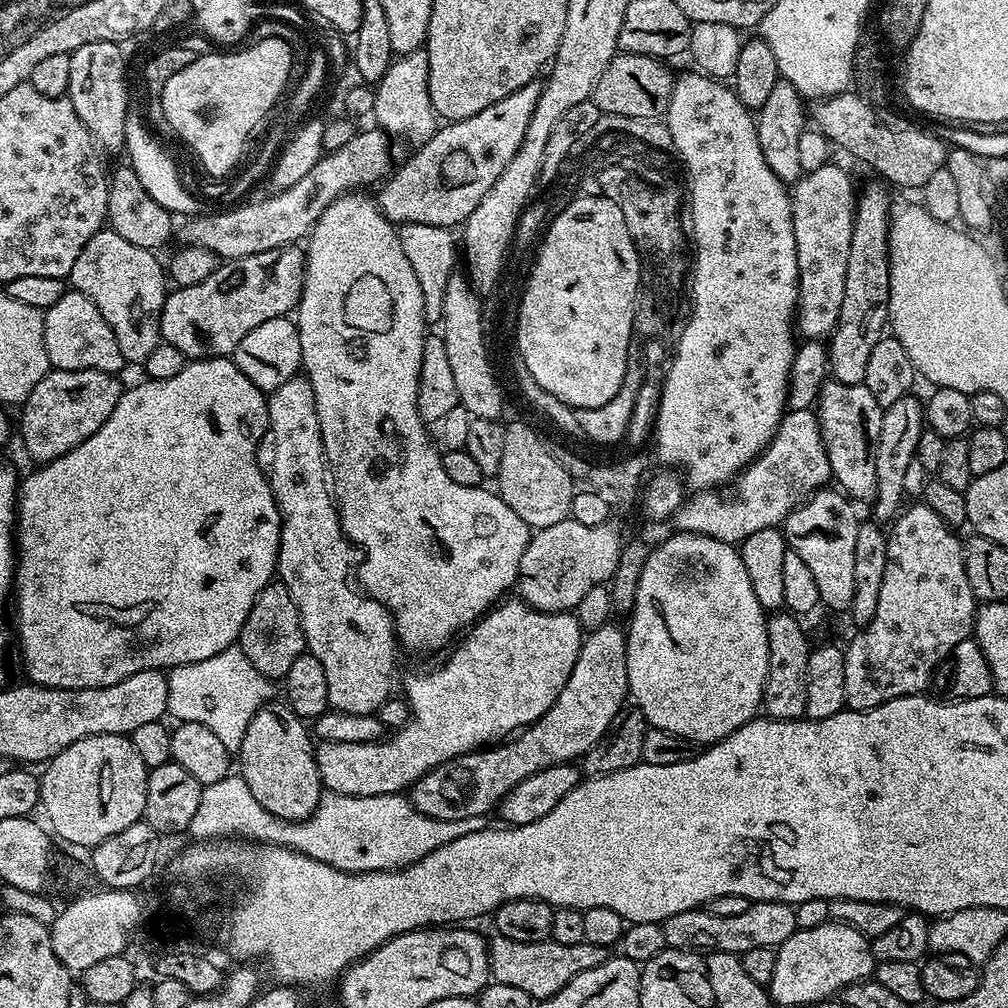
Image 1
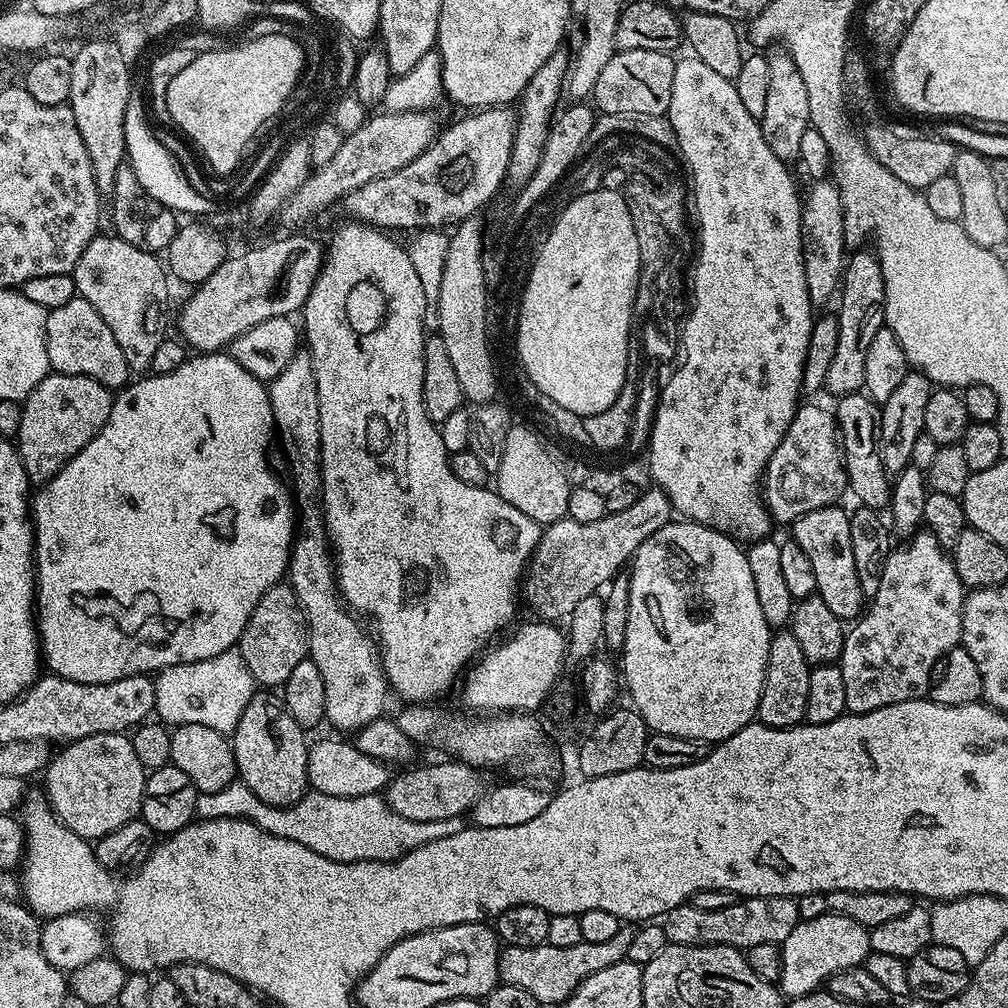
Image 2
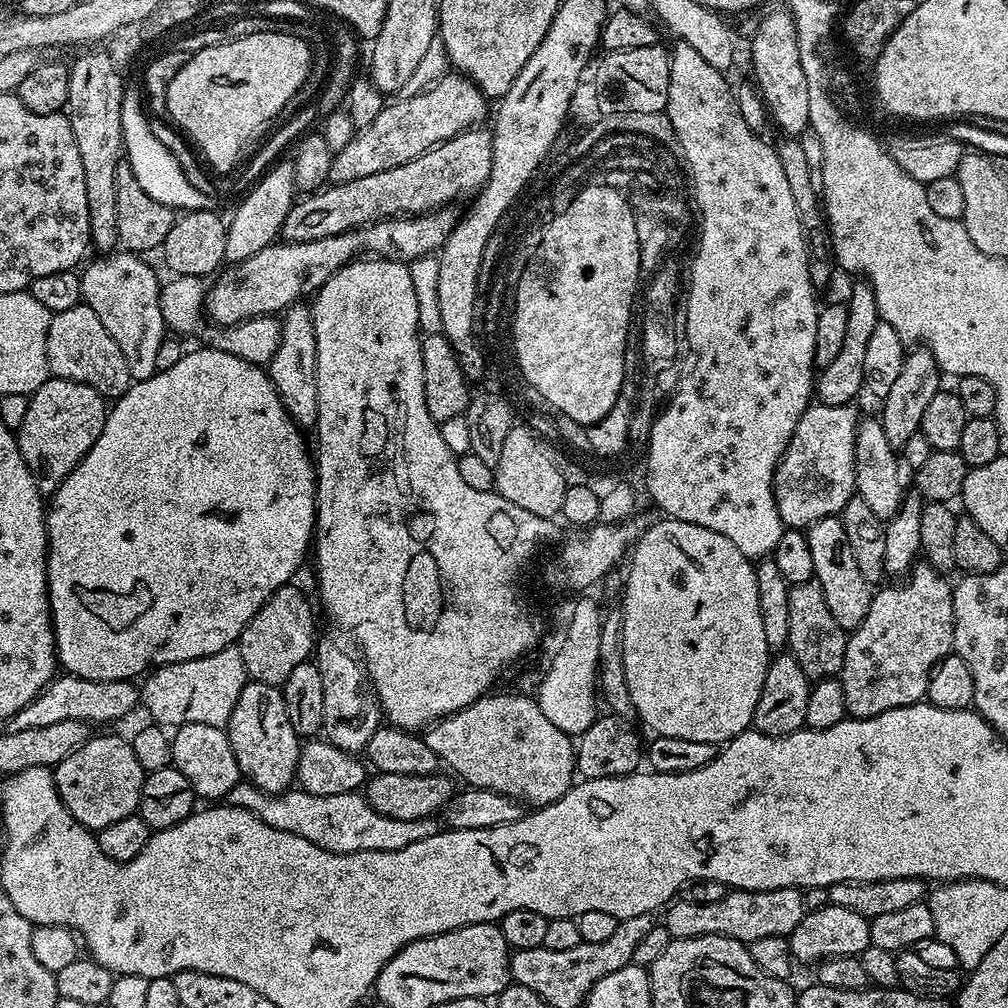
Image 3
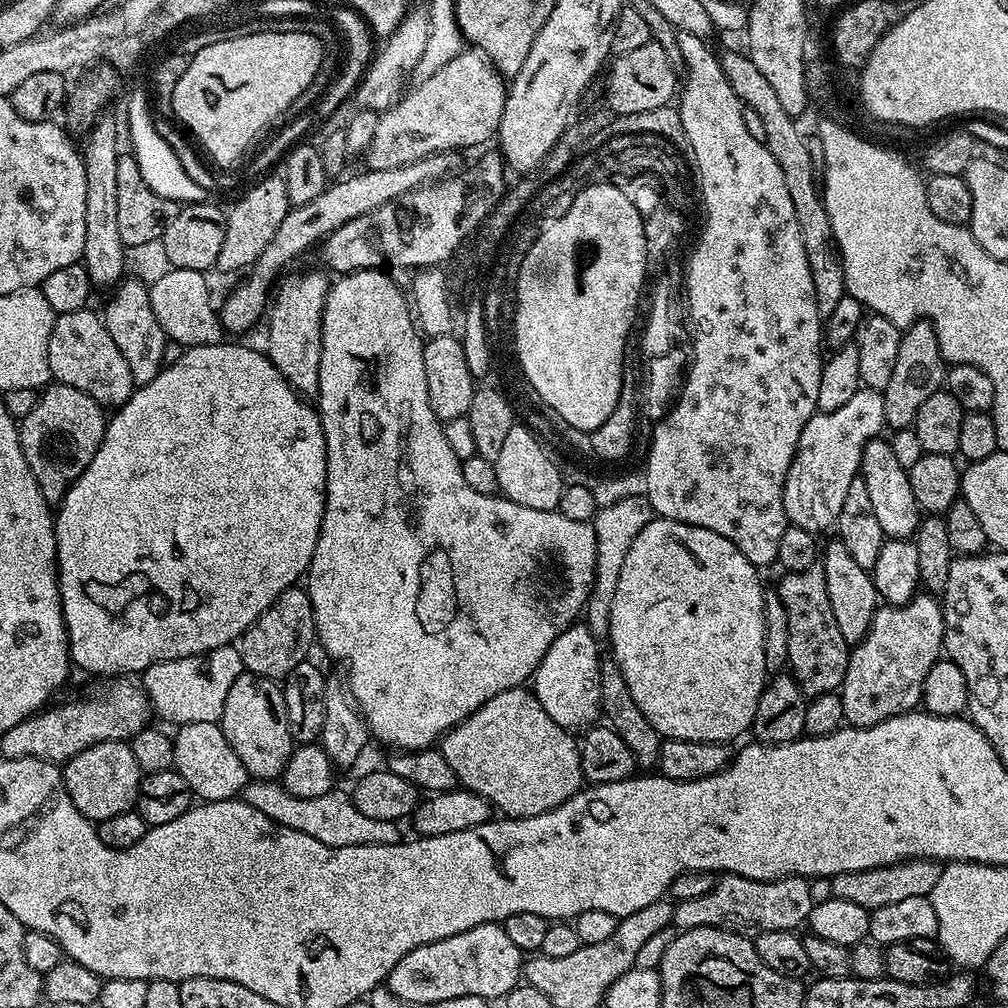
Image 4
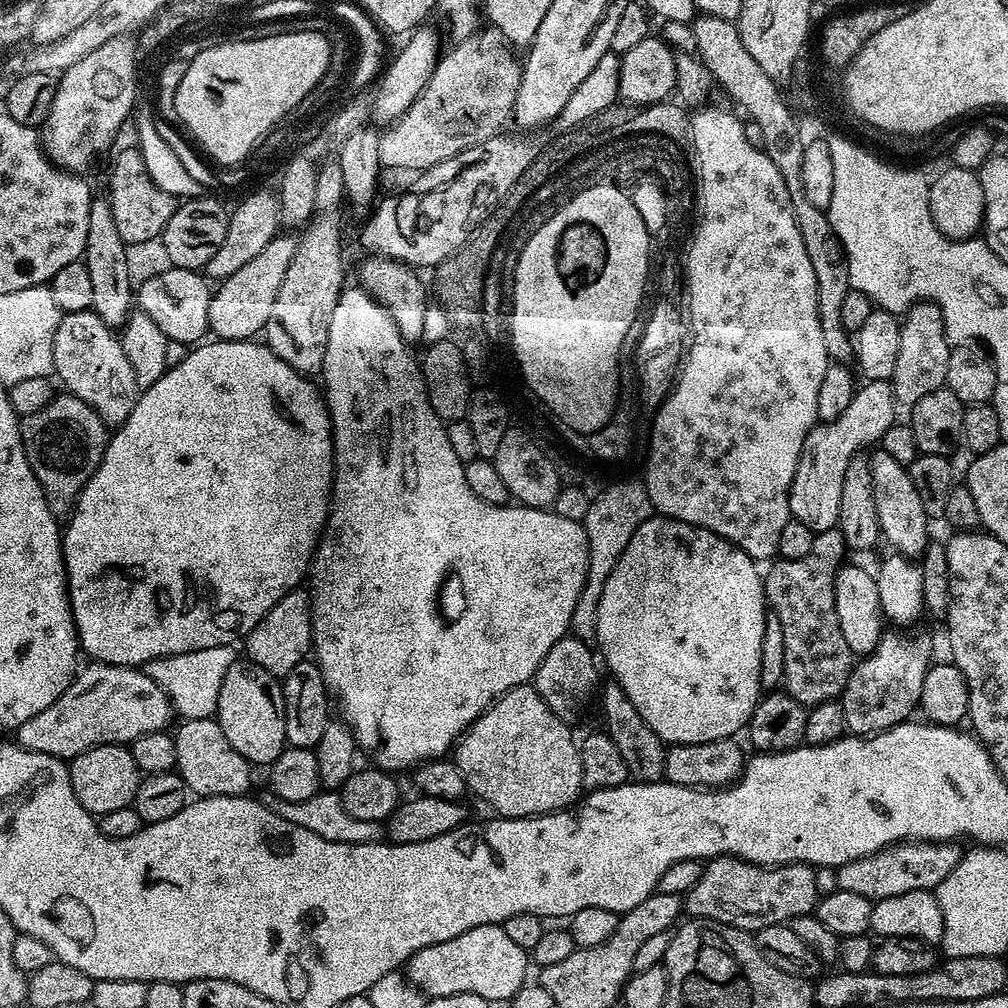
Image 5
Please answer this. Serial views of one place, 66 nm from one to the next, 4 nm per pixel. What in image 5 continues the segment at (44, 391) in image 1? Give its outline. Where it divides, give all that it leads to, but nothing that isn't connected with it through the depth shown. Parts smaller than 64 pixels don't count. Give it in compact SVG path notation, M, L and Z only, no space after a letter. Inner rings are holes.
M53 395L42 410L23 417L20 422L20 437L30 470L34 470L34 478L38 478L38 486L42 486L42 494L46 494L46 502L57 518L67 517L76 507L80 492L102 462L110 435L102 418L82 398L63 395Z

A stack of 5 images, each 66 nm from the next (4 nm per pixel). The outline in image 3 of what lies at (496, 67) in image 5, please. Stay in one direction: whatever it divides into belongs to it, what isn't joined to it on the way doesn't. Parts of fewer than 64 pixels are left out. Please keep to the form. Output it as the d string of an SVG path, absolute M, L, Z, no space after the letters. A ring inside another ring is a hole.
M445 74L435 84L423 89L416 96L405 95L403 98L396 98L393 102L385 103L384 108L370 122L370 126L359 129L354 138L350 138L350 143L342 146L342 150L335 153L332 157L330 166L329 181L333 184L345 184L354 182L354 178L367 178L369 174L379 174L381 170L394 170L394 166L402 166L402 162L410 162L414 158L421 156L423 152L429 152L437 144L446 142L458 134L468 131L469 128L475 128L483 125L484 119L489 119L490 108L488 112L489 97L481 92L479 86L473 80L469 80L463 74Z

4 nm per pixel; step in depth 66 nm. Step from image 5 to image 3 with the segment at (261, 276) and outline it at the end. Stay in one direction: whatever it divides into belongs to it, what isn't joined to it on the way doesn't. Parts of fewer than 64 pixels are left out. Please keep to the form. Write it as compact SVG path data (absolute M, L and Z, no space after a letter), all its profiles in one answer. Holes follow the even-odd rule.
M483 127L468 131L437 144L394 170L381 170L367 178L354 178L345 184L327 186L297 199L286 222L282 236L287 243L310 242L330 238L334 234L372 224L375 220L389 220L392 216L418 216L421 212L434 212L438 208L455 205L455 200L467 201L475 197L488 182L492 166L492 133Z

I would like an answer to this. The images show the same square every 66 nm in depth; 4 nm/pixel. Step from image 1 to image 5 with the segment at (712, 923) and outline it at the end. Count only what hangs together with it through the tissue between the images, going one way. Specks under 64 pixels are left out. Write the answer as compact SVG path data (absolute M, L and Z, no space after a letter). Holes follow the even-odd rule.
M717 856L704 864L699 882L682 900L682 908L689 917L717 920L743 932L756 933L762 926L787 924L799 916L815 913L816 868L810 864L782 864L765 866L751 864L737 856Z

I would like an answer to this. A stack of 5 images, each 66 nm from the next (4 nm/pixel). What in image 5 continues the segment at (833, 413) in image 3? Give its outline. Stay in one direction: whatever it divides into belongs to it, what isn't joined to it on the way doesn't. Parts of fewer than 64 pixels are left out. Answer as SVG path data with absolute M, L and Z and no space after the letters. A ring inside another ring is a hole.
M869 380L857 387L854 398L850 398L850 406L846 406L845 412L838 414L836 420L817 423L816 427L810 430L802 454L798 458L794 482L788 495L792 519L810 526L810 530L814 533L825 532L839 525L838 506L842 506L842 481L846 479L846 466L850 466L853 456L865 451L864 447L867 444L879 445L886 430L890 430L890 426L897 423L896 411L898 405L892 393L891 383L887 380Z

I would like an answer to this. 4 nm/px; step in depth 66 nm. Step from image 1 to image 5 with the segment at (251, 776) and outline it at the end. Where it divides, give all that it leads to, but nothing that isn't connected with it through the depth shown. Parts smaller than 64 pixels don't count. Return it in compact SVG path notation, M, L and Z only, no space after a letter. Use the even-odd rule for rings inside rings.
M237 658L230 670L226 670L226 678L222 678L222 690L218 690L214 718L222 726L222 734L226 734L230 746L234 746L234 750L238 750L238 754L242 754L242 758L246 758L253 766L272 764L288 744L281 681L247 658Z

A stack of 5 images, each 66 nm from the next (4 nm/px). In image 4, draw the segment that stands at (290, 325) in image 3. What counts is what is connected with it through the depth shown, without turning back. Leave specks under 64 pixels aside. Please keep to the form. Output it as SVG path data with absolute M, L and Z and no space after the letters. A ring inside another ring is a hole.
M323 271L320 272L292 276L284 285L281 283L280 293L278 288L266 316L266 324L268 320L266 355L282 374L282 378L286 378L288 385L305 398L315 397L318 393L318 374L322 362L322 322L330 280L327 280L329 277Z

